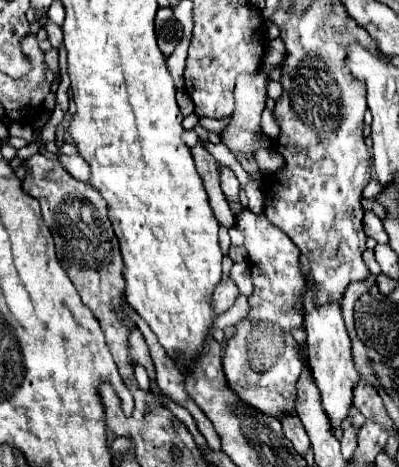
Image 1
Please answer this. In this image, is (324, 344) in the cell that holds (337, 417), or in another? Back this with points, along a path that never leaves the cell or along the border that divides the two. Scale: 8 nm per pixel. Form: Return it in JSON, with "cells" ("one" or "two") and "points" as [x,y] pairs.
{"cells":"one","points":[[338,378]]}

